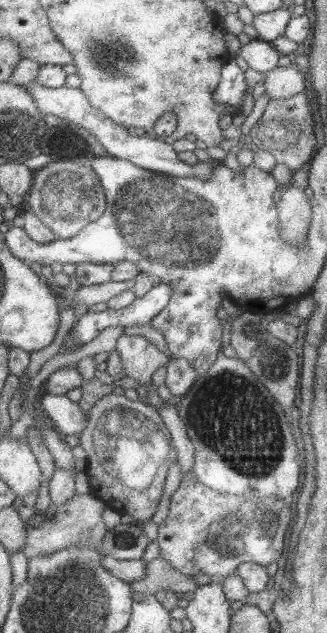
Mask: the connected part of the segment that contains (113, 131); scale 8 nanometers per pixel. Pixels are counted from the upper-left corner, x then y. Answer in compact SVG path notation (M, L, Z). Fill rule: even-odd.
M35 81L25 83L24 87L31 93L35 100L35 106L41 114L54 115L60 120L80 126L88 131L90 135L94 135L96 141L104 147L104 151L108 156L129 161L148 173L177 178L195 177L200 181L206 181L211 171L216 166L222 165L221 161L212 158L209 158L206 162L198 161L196 165L188 165L180 161L177 152L172 150L171 144L164 142L162 139L152 139L144 134L131 135L123 125L109 120L99 109L92 107L80 88L70 88L65 85L52 88L35 83Z

